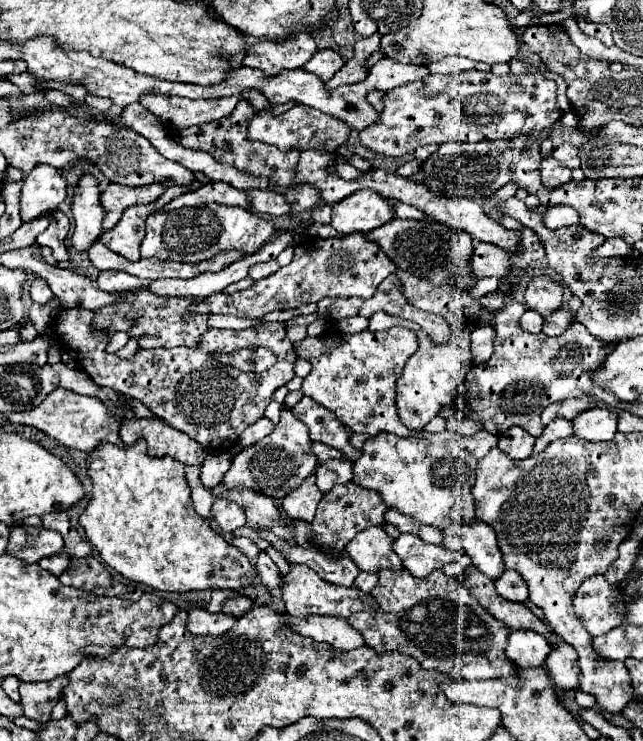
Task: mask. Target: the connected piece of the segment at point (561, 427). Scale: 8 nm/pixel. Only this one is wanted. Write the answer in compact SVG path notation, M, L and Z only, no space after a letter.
M555 418L553 422L549 422L543 430L543 434L537 438L535 442L535 450L533 454L539 454L541 450L545 450L553 440L559 440L559 438L569 438L573 436L573 424L571 420L565 420L565 418Z

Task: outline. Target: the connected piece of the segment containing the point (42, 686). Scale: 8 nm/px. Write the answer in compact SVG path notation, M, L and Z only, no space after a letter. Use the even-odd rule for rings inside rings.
M57 678L53 682L31 682L21 686L21 706L25 710L25 716L31 720L37 720L41 724L49 722L53 706L61 698L61 686L65 686L65 678Z

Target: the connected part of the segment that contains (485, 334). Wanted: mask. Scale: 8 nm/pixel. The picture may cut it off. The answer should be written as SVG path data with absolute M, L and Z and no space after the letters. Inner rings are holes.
M481 324L475 328L475 332L471 334L471 352L473 352L475 364L489 360L489 356L493 354L493 340L495 340L493 326Z

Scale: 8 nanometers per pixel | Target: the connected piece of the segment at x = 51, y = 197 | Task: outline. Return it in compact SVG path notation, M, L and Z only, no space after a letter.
M35 166L21 190L21 220L31 222L57 210L67 196L67 182L51 166Z

